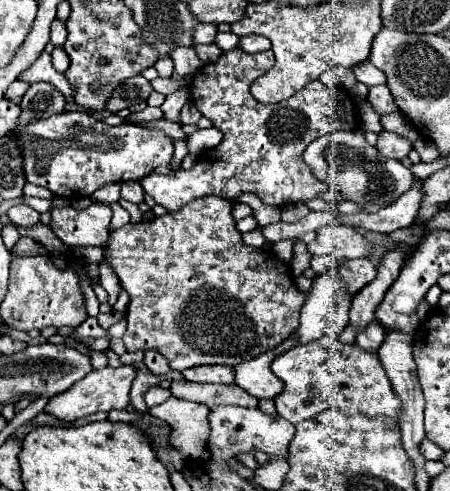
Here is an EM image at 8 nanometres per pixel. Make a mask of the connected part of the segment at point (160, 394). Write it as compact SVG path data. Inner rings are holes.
M152 387L152 389L146 391L146 403L148 403L148 407L156 407L156 405L164 403L166 399L170 399L170 391L168 389Z

